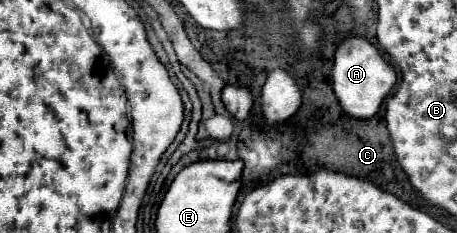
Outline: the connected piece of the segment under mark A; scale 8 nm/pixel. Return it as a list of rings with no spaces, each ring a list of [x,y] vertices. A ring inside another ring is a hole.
[[[347,37],[335,49],[333,57],[333,93],[337,95],[343,111],[357,119],[369,119],[379,111],[379,105],[389,95],[397,81],[395,69],[385,61],[379,49],[365,37]]]

